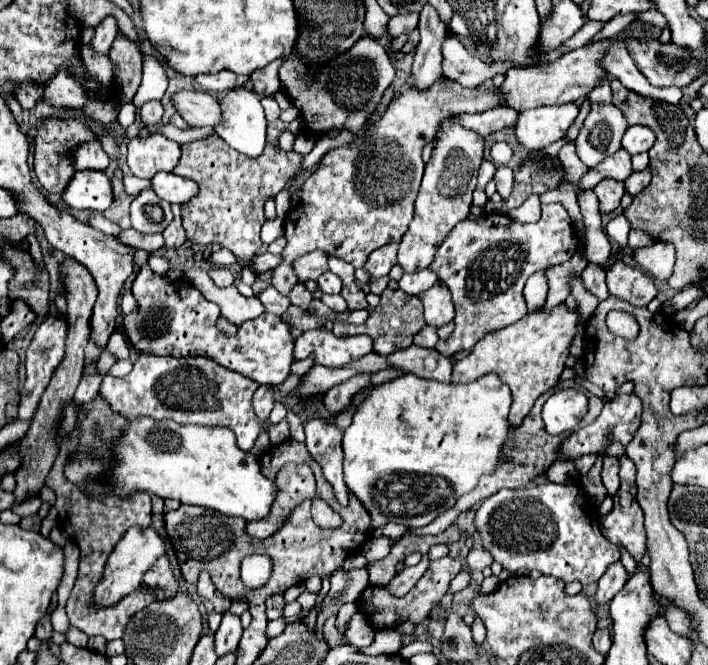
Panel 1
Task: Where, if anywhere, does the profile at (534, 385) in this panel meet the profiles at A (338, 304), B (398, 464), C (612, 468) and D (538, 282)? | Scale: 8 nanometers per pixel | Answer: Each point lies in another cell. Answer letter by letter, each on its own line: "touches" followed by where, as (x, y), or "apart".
A: apart
B: touches (502, 382)
C: apart
D: touches (536, 308)

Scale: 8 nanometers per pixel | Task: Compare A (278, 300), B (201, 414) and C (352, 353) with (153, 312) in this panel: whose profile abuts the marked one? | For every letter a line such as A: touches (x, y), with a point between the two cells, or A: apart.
A: touches (272, 313)
B: touches (208, 358)
C: touches (293, 349)

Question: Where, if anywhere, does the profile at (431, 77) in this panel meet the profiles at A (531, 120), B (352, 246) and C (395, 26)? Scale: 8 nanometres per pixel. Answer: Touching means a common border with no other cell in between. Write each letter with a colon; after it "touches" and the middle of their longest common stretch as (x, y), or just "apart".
A: apart
B: touches (430, 87)
C: touches (417, 21)

